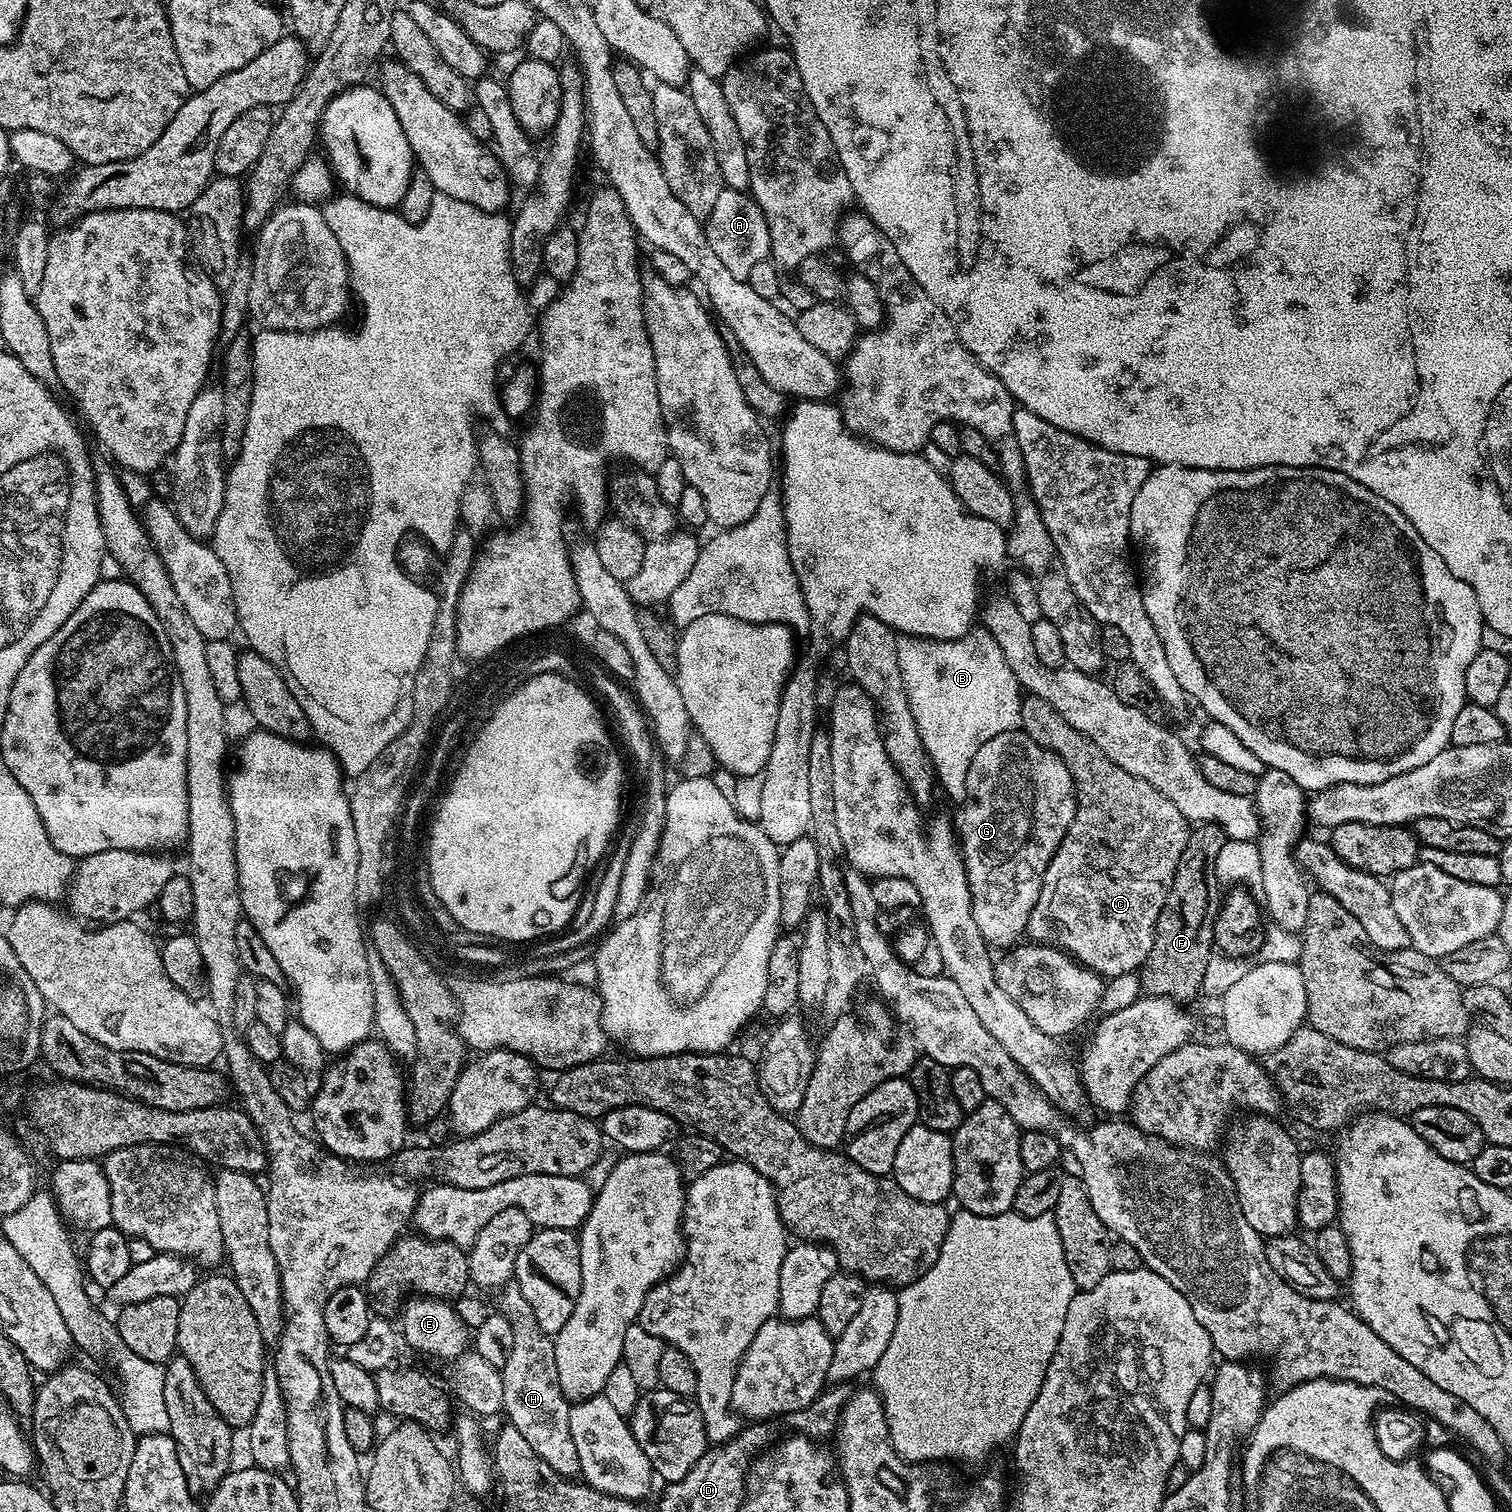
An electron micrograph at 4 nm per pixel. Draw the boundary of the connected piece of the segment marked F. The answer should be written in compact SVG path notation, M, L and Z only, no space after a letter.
M1182 864L1174 870L1174 882L1166 894L1166 902L1162 906L1162 914L1158 914L1158 922L1154 930L1154 942L1150 946L1150 954L1146 954L1144 964L1138 970L1140 987L1145 996L1161 996L1177 1002L1189 1002L1202 992L1202 978L1206 978L1206 966L1214 954L1214 929L1216 914L1220 911L1222 892L1216 889L1218 877L1216 864Z

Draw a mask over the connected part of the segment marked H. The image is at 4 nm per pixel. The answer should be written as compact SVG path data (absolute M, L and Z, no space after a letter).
M509 1282L495 1293L499 1315L510 1322L510 1330L514 1334L514 1346L510 1346L508 1357L504 1363L500 1377L502 1378L502 1398L504 1406L503 1415L507 1423L514 1426L514 1430L522 1433L522 1438L530 1442L530 1450L553 1467L558 1474L569 1478L580 1476L580 1463L578 1462L578 1450L574 1450L574 1438L570 1438L570 1401L565 1396L562 1386L558 1382L558 1362L554 1362L554 1339L547 1336L538 1326L538 1318L534 1318L534 1310L530 1310L530 1302L526 1302L526 1294L515 1282Z

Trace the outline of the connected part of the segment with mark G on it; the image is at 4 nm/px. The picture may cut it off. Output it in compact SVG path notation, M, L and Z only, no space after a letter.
M1013 730L998 734L994 738L990 738L990 742L983 744L978 750L978 754L974 754L974 758L970 762L968 773L966 774L966 798L958 808L958 812L960 812L958 847L962 853L966 878L968 879L970 894L972 895L974 922L978 922L978 930L982 930L982 938L988 943L989 949L997 950L996 948L1000 948L999 950L1008 950L1027 933L1028 919L1034 910L1034 902L1038 902L1038 894L1042 890L1044 875L1050 866L1052 855L1058 850L1058 846L1070 826L1070 822L1074 822L1075 809L1076 787L1070 778L1070 770L1066 770L1066 762L1062 762L1062 758L1058 758L1058 754L1054 754L1050 750L1038 746L1038 742L1034 742L1034 738L1027 736L1023 730Z

